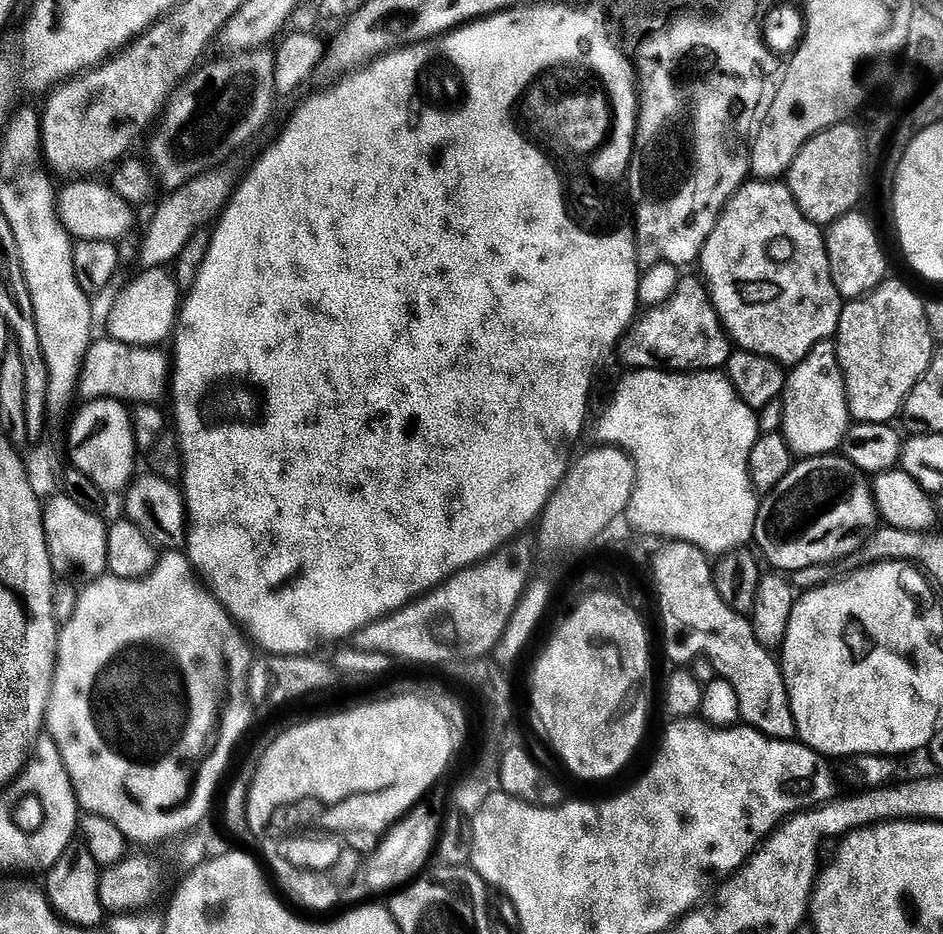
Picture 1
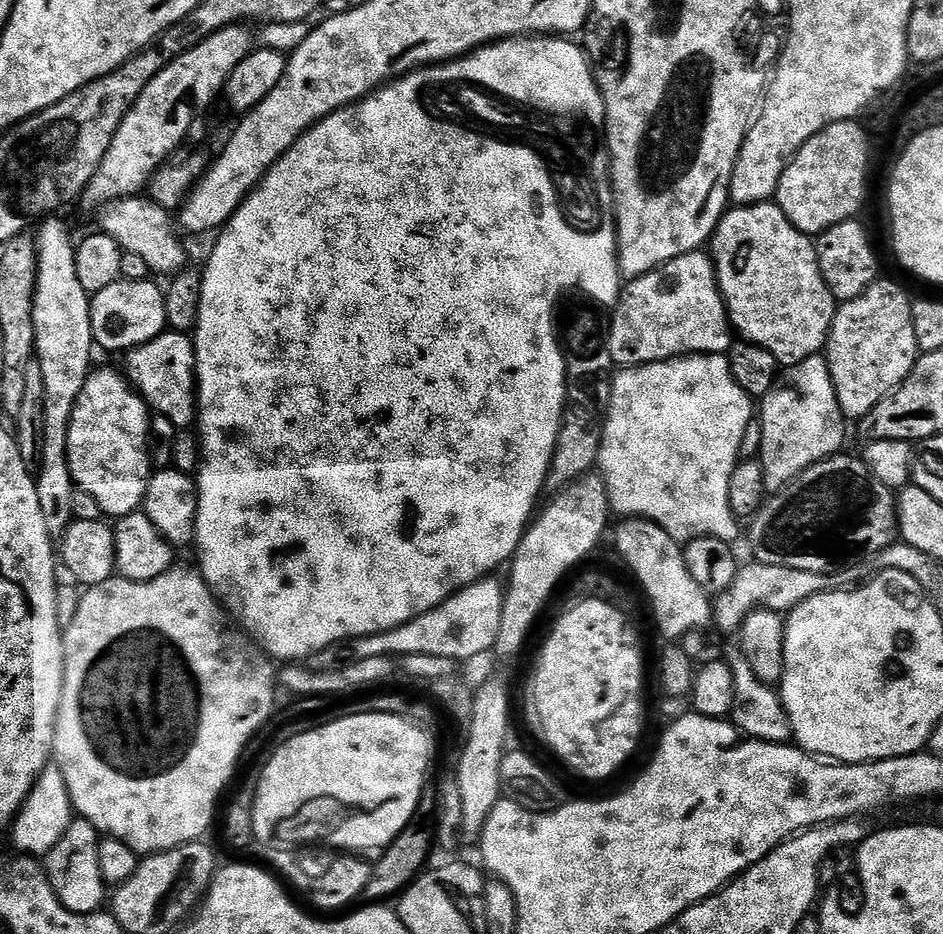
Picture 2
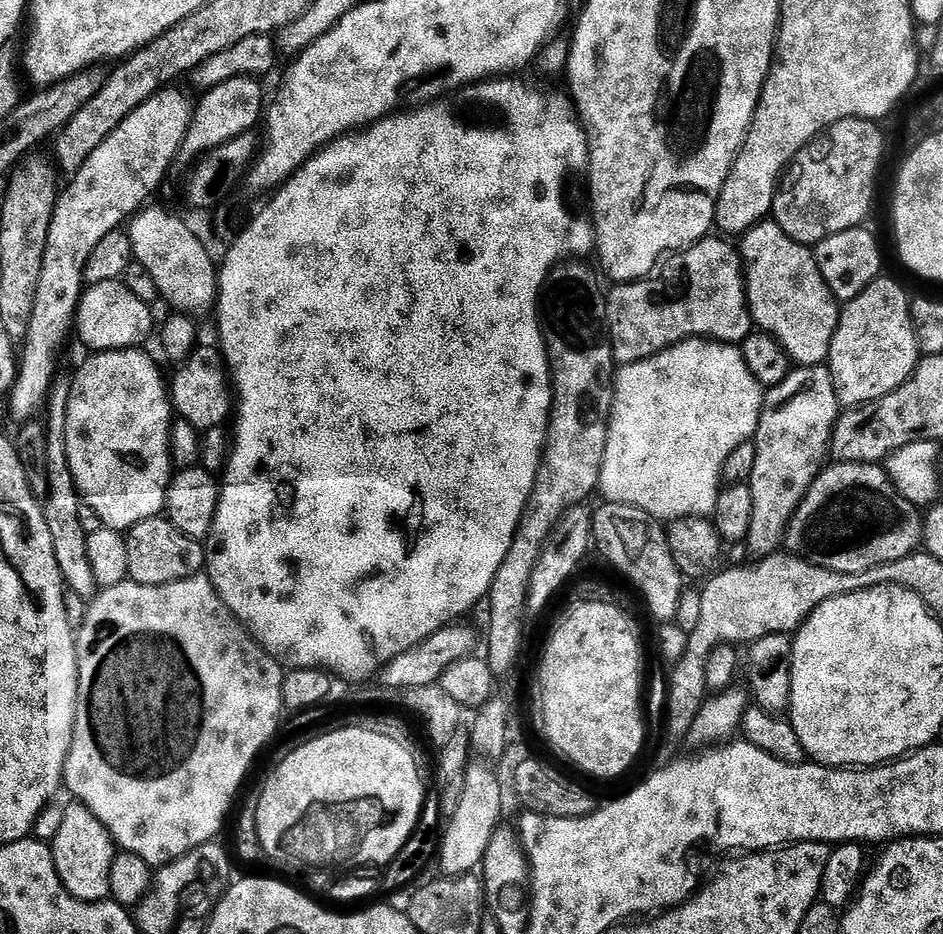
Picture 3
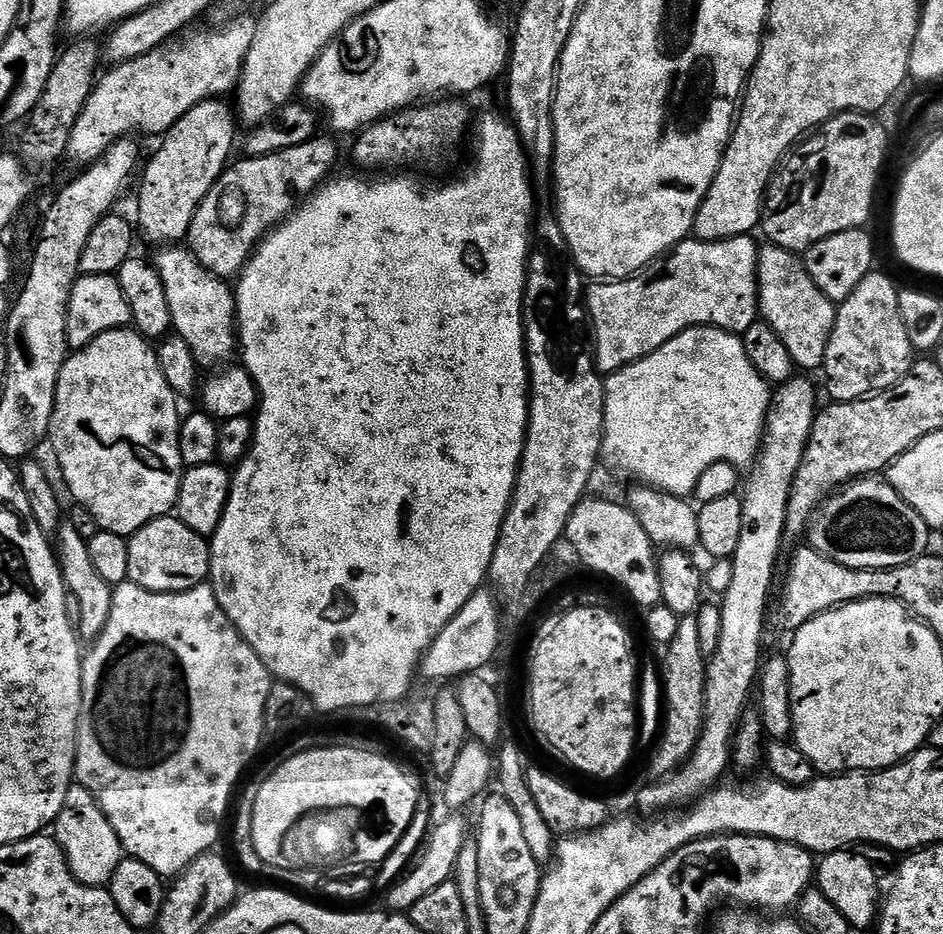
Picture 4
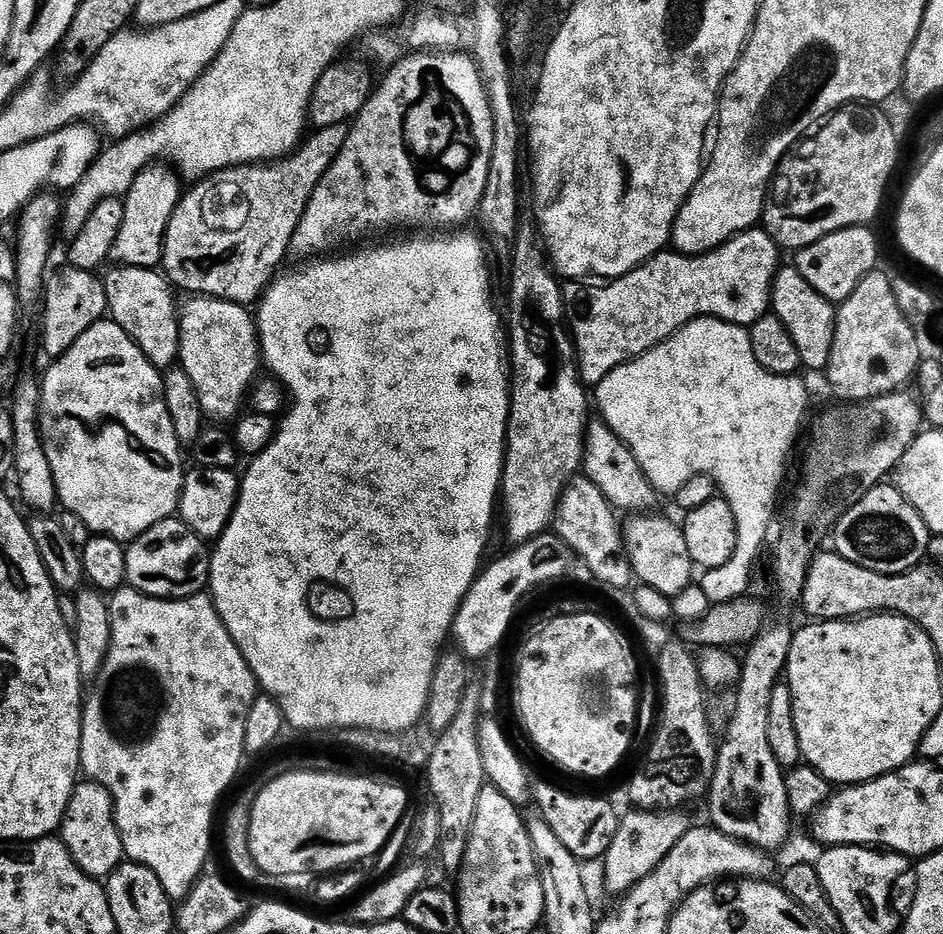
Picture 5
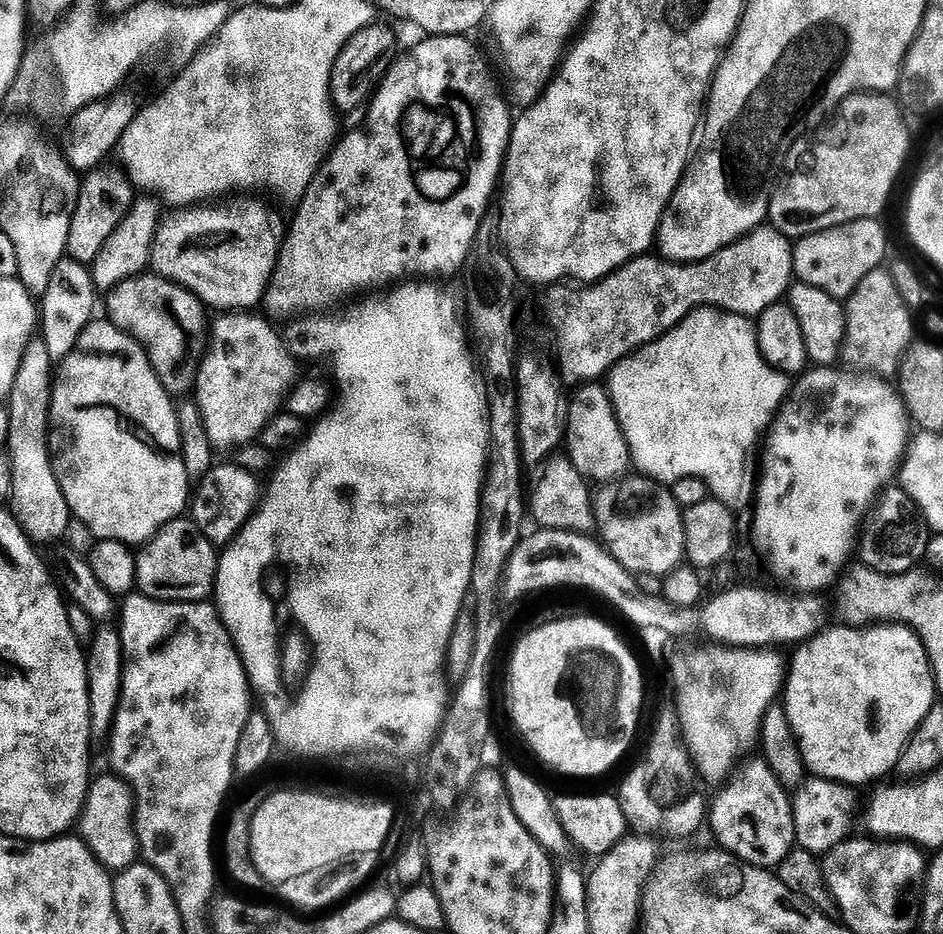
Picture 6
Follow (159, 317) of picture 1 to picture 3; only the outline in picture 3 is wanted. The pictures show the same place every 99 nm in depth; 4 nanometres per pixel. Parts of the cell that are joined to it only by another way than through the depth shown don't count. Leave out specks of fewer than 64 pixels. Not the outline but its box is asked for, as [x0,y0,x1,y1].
[74,280,153,352]

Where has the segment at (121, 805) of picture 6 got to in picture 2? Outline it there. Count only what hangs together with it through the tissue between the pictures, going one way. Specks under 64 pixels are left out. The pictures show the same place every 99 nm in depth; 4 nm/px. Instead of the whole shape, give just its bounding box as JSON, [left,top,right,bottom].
[43,819,110,914]

